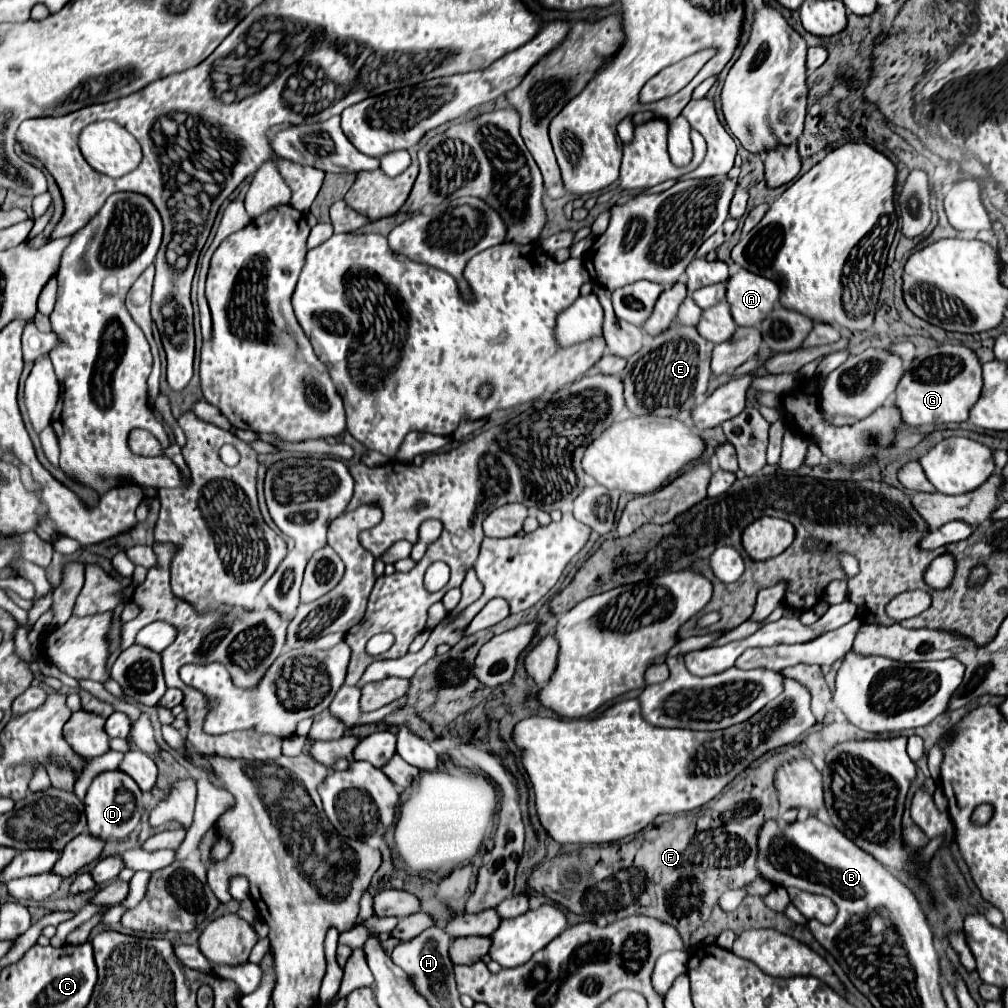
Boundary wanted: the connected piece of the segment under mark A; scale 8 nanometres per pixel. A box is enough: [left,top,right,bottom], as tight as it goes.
[727,270,779,326]

